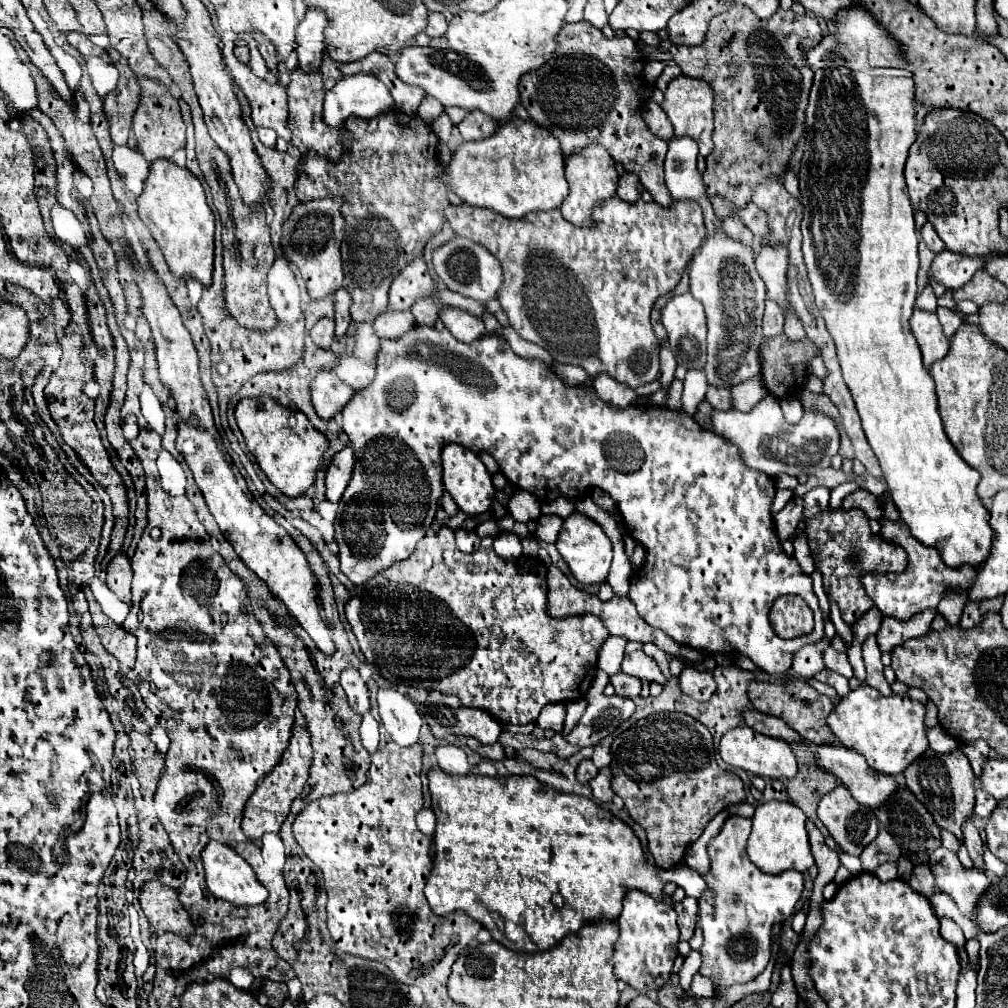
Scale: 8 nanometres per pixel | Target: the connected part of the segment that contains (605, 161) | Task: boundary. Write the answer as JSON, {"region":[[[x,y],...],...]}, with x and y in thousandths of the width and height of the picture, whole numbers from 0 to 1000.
{"region":[[[583,143],[581,147],[575,147],[573,151],[567,151],[562,157],[562,179],[565,183],[565,192],[562,194],[556,206],[558,214],[571,224],[581,224],[585,222],[585,212],[589,202],[593,198],[599,198],[611,192],[611,183],[613,183],[611,161],[597,143]]]}

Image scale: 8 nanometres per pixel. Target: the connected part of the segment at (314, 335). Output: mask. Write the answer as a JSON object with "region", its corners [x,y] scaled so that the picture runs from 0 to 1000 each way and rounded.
{"region":[[[317,315],[312,325],[308,327],[308,335],[317,345],[329,345],[331,341],[331,317],[329,315]]]}

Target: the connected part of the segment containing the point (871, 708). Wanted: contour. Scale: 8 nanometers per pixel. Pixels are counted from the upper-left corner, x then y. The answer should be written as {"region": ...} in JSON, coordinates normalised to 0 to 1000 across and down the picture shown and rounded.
{"region":[[[855,679],[827,700],[821,710],[821,720],[833,738],[855,748],[865,764],[887,770],[897,766],[921,742],[917,706],[917,700],[903,694],[901,688],[885,688],[879,692],[869,683]]]}

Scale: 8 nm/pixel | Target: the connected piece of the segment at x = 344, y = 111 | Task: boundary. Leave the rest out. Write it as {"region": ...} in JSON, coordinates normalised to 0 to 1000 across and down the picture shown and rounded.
{"region":[[[355,73],[339,77],[321,95],[319,119],[323,125],[337,126],[347,115],[371,117],[389,107],[389,95],[385,87],[371,75]]]}

